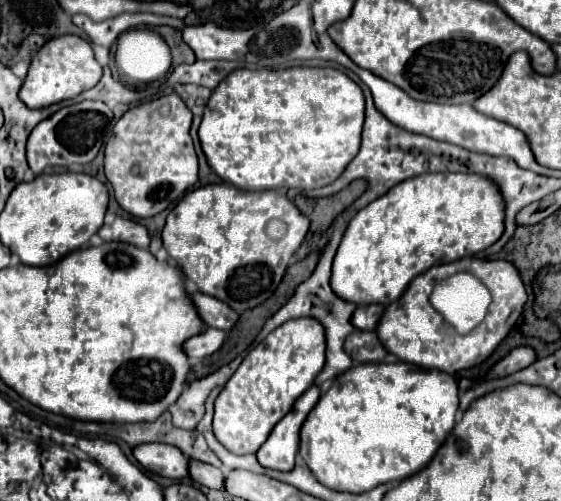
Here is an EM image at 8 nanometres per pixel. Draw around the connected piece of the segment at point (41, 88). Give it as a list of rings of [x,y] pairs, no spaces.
[[[65,35],[47,41],[33,57],[27,79],[21,87],[21,99],[27,103],[27,107],[41,109],[53,103],[59,103],[63,99],[73,99],[79,93],[95,87],[103,75],[101,65],[93,57],[91,45],[77,37],[77,35]]]

